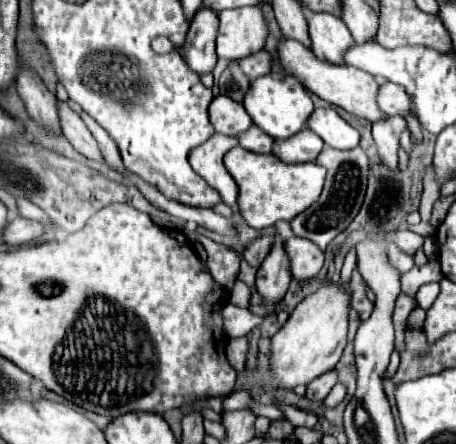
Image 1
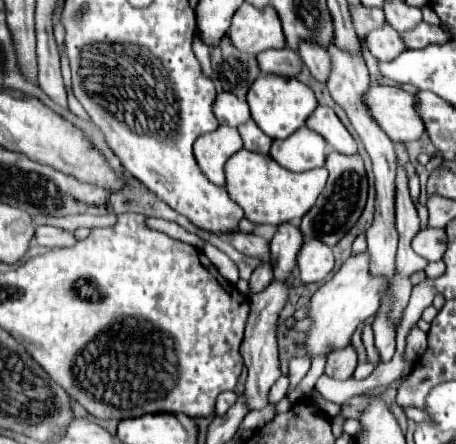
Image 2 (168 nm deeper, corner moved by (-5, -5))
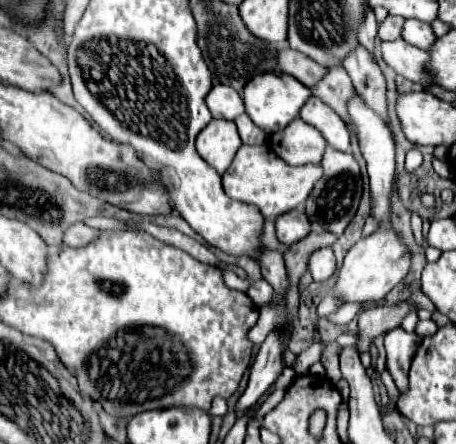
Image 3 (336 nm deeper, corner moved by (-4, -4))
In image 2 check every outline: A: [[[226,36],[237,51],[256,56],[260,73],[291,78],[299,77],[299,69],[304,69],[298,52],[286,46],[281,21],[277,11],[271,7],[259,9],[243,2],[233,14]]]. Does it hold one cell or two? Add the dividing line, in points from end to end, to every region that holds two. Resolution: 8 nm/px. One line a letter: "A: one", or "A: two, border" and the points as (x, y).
A: two, border (286, 46), (283, 48), (269, 48), (261, 51), (256, 56)

